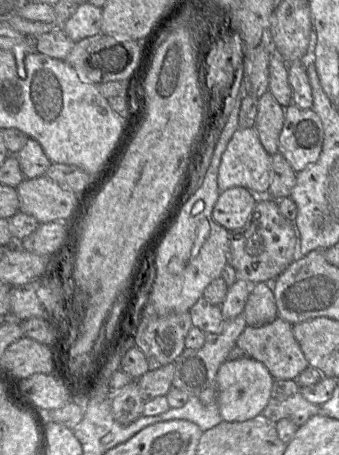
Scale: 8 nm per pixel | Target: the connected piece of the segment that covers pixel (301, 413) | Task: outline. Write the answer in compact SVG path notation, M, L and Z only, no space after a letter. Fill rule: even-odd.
M274 380L269 401L262 414L274 423L286 418L300 427L318 414L320 407L302 396L296 380Z

